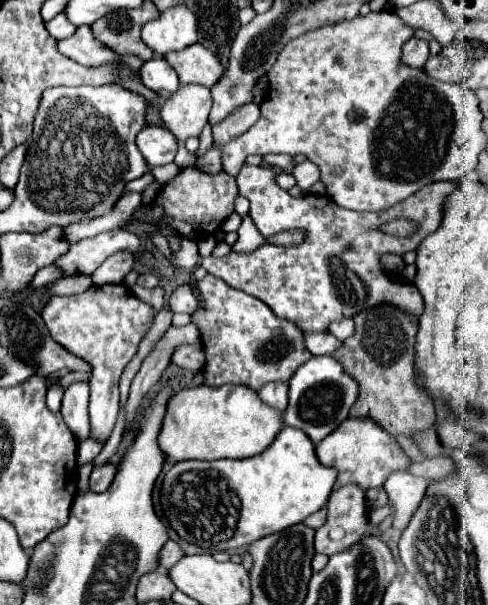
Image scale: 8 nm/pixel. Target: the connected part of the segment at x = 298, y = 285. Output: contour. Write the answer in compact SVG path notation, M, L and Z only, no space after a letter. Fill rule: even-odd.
M247 164L237 174L239 194L251 202L249 214L257 230L261 234L277 234L289 228L305 228L309 232L307 242L297 248L263 244L247 254L231 252L225 258L203 258L201 266L209 274L259 298L279 318L289 322L293 320L293 324L305 334L327 332L331 322L353 318L373 306L397 306L409 316L421 316L423 298L417 286L405 282L401 276L389 274L381 262L381 254L403 256L409 250L417 250L417 246L441 226L445 202L459 182L435 182L385 212L357 214L337 206L327 194L293 198L289 192L281 190L273 178L275 174L269 168ZM399 218L411 220L417 224L417 230L411 236L393 236L379 230L379 226ZM281 260L287 260L287 268Z

